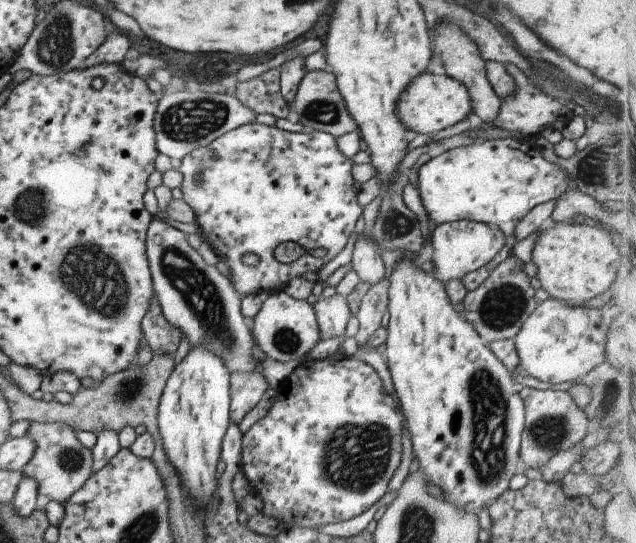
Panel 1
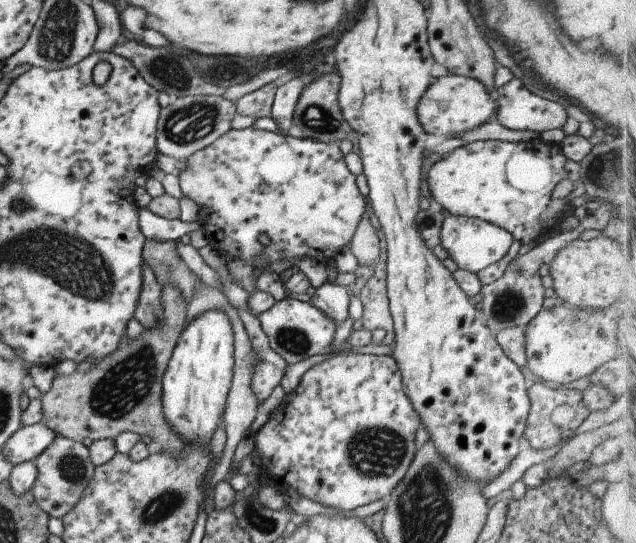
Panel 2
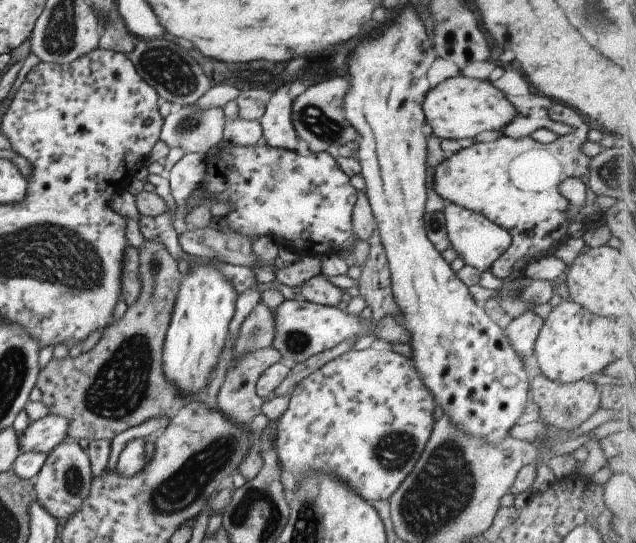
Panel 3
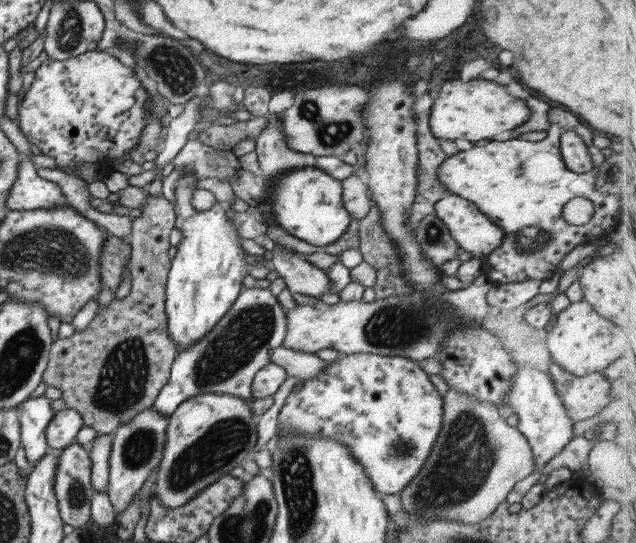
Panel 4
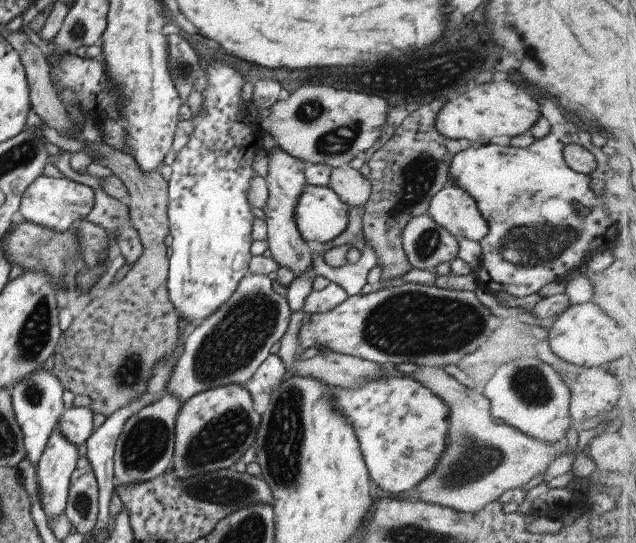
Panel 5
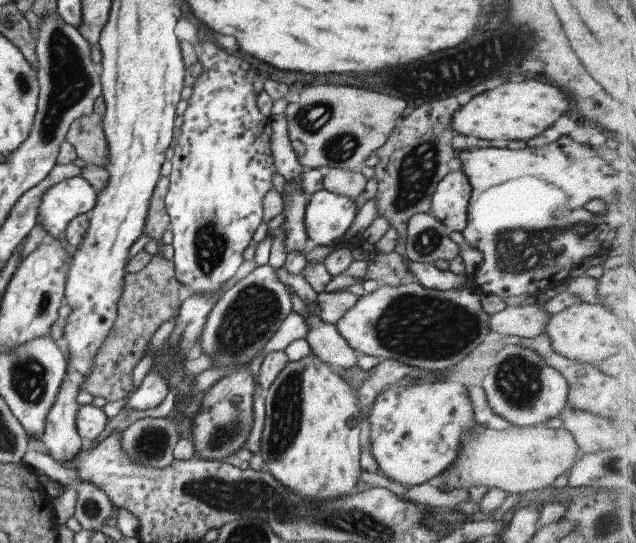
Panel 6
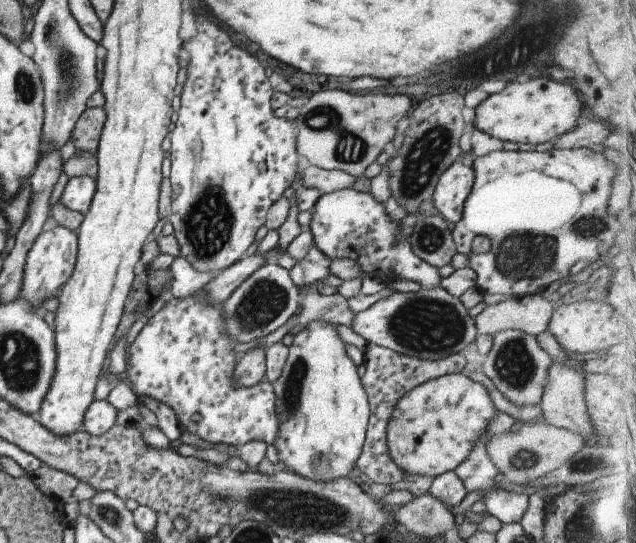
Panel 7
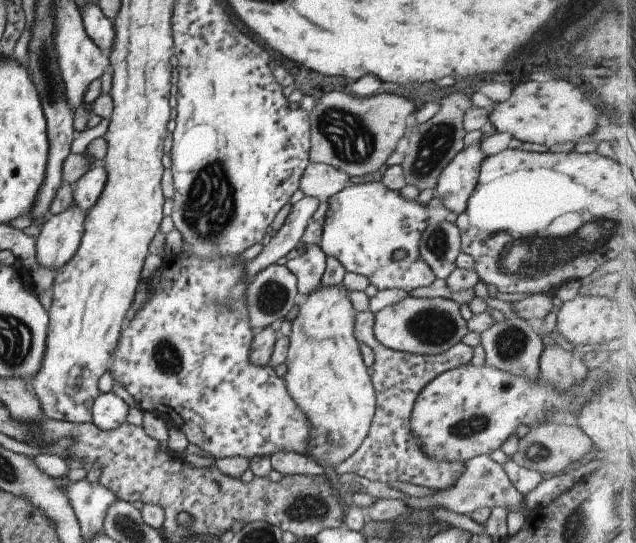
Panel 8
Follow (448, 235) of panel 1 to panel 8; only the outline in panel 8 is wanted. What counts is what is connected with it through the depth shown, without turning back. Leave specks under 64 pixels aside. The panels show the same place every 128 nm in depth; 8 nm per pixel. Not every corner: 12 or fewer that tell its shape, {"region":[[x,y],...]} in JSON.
{"region":[[462,148],[439,173],[434,190],[461,214],[485,154]]}

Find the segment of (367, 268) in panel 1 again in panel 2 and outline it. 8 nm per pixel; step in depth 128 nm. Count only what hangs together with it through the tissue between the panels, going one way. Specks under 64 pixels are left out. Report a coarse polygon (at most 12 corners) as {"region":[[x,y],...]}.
{"region":[[366,211],[349,250],[359,266],[379,258],[378,232]]}

